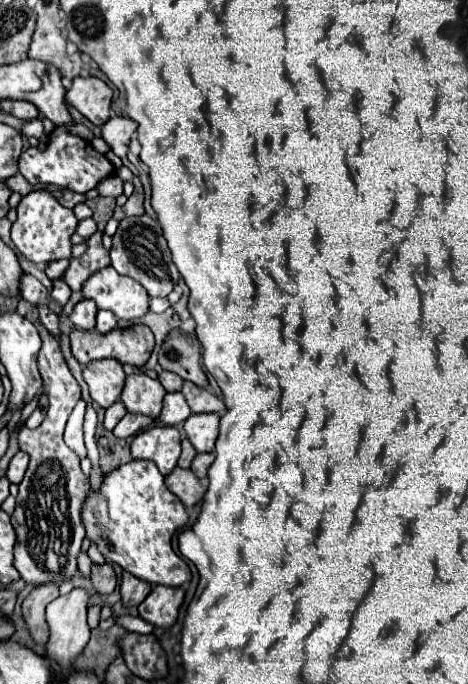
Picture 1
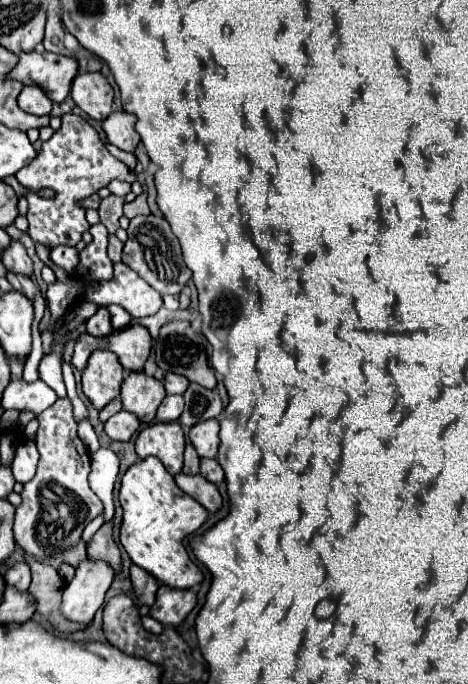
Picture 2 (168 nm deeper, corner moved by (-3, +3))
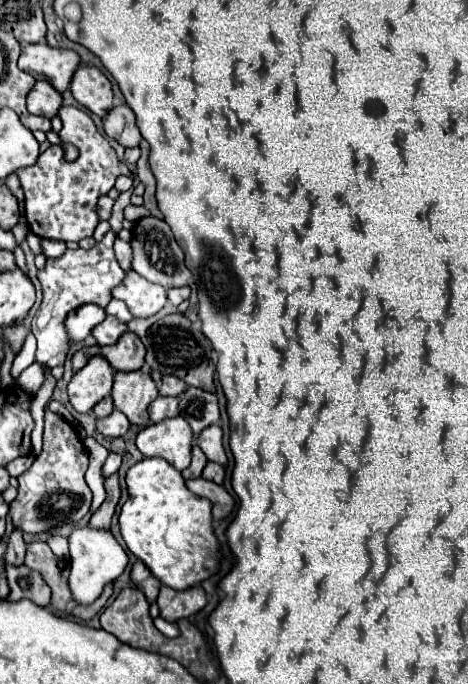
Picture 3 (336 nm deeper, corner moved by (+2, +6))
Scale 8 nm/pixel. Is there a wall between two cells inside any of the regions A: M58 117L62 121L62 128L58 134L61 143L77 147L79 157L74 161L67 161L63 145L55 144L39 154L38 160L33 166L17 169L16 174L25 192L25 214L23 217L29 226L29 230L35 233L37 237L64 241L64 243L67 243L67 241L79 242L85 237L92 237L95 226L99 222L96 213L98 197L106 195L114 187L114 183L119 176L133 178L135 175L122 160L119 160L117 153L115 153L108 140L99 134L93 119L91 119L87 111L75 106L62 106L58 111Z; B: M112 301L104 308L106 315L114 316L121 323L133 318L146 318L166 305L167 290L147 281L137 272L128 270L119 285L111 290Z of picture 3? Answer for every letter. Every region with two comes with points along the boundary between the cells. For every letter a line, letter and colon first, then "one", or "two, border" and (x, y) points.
A: one
B: two, border (112, 298), (120, 299), (133, 317)

